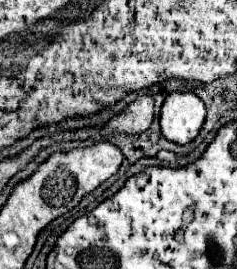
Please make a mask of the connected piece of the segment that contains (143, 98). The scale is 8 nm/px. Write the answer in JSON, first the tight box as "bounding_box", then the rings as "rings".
{"bounding_box":[106,93,154,133],"rings":[[[144,93],[136,97],[122,113],[114,115],[106,121],[106,133],[110,131],[124,131],[124,133],[142,133],[150,127],[154,117],[154,97]]]}

